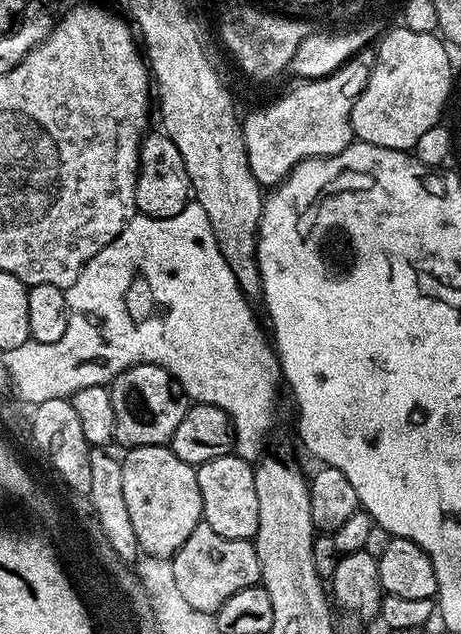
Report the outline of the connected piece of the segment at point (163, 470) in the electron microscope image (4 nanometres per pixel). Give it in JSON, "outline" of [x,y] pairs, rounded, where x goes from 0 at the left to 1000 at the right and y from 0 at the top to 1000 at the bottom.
{"outline":[[[367,700],[356,702],[315,702],[312,705],[282,705],[271,710],[273,721],[262,722],[267,740],[267,768],[269,768],[269,792],[278,800],[280,817],[286,819],[286,833],[295,841],[299,852],[299,864],[319,879],[375,880],[377,871],[393,863],[399,850],[408,850],[408,844],[416,844],[416,838],[440,826],[438,819],[438,789],[434,787],[434,762],[430,760],[430,741],[423,735],[399,730],[399,724],[390,724],[390,718],[375,715]]]}

